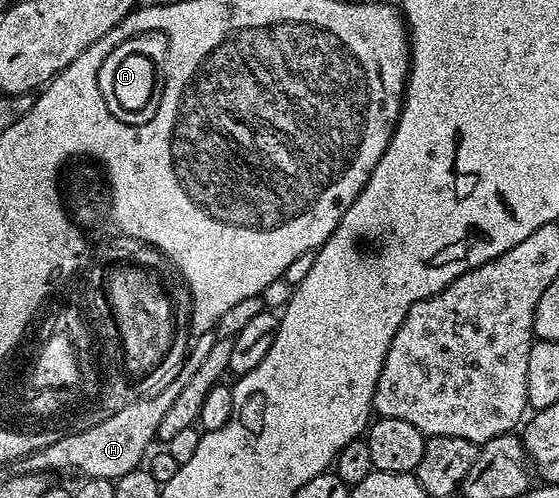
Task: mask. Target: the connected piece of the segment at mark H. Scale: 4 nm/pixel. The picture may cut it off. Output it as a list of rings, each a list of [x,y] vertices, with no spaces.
[[[212,334],[196,336],[184,352],[184,359],[178,373],[171,378],[169,384],[163,385],[159,393],[126,404],[113,416],[101,421],[99,425],[92,425],[91,428],[56,441],[53,445],[32,451],[23,460],[24,470],[29,473],[74,471],[77,477],[86,479],[103,477],[114,481],[123,477],[123,473],[138,470],[146,456],[150,454],[149,446],[157,439],[159,421],[163,421],[163,413],[167,413],[167,409],[171,409],[171,404],[175,402],[175,397],[179,397],[183,385],[187,385],[187,381],[191,381],[191,373],[196,373],[199,370],[199,364],[207,357],[213,341]]]

